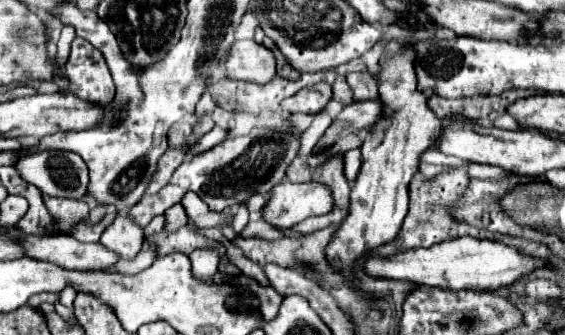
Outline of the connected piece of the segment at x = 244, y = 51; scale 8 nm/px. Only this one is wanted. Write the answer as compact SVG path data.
M236 41L226 61L228 79L266 83L276 77L276 57L256 41Z

